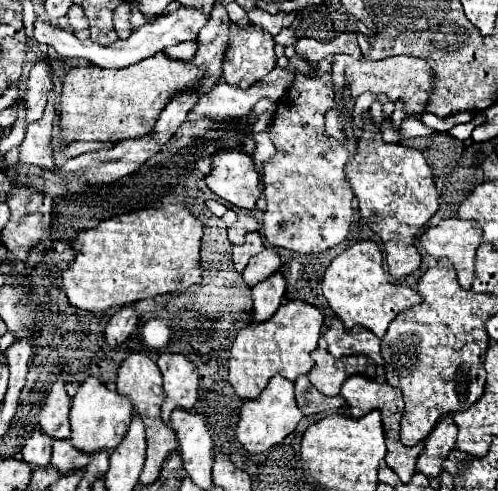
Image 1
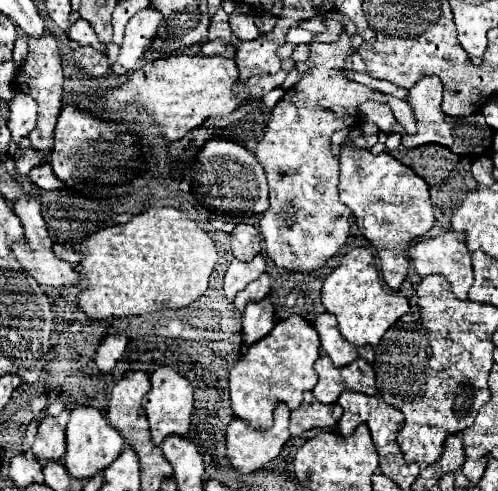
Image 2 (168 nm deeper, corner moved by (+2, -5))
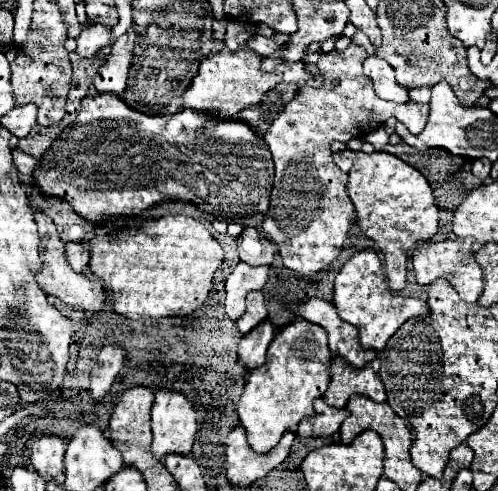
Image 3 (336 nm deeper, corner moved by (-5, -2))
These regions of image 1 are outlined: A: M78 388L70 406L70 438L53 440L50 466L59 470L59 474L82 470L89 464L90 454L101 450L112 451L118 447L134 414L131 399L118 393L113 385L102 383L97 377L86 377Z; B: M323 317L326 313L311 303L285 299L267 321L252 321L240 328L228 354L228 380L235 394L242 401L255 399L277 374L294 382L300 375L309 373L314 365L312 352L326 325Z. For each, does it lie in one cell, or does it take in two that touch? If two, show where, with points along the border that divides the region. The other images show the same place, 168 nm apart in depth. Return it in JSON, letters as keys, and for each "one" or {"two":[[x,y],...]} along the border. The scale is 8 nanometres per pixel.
{"A":{"two":[[70,438],[69,440],[73,446],[89,454]]},"B":"one"}

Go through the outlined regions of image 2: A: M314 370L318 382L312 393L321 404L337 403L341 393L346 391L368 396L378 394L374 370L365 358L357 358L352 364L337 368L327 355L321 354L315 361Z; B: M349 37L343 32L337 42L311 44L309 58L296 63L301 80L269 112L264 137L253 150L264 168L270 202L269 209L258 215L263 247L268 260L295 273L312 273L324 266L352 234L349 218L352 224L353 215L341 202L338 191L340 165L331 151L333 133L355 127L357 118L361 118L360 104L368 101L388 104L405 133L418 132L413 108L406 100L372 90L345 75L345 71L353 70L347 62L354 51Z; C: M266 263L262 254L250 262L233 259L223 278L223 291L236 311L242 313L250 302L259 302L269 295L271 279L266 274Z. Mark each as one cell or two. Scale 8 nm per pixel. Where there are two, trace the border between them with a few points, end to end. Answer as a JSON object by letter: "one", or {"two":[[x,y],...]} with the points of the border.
{"A":"one","B":"one","C":{"two":[[265,273],[261,273],[240,290],[234,296],[232,303]]}}

